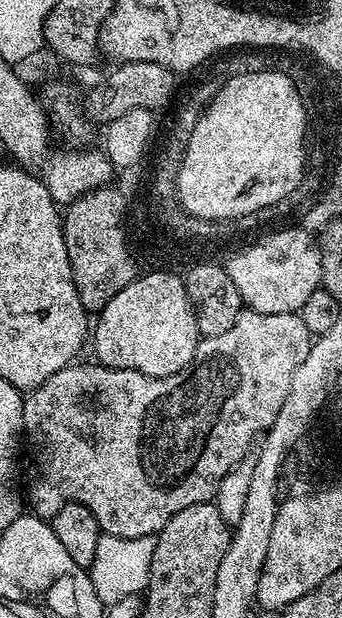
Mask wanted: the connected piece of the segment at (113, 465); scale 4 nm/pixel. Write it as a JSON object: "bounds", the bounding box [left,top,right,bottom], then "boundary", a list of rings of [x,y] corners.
{"bounds":[23,308,312,537],"boundary":[[[247,308],[228,327],[228,331],[220,335],[202,337],[196,351],[188,363],[180,371],[167,377],[149,377],[140,371],[131,369],[109,369],[106,365],[66,365],[52,379],[45,381],[40,388],[33,390],[23,403],[24,441],[30,444],[30,461],[34,464],[34,474],[30,477],[30,505],[33,516],[49,519],[70,501],[79,501],[98,521],[98,528],[103,534],[111,537],[154,537],[176,515],[176,511],[184,511],[184,507],[204,505],[213,502],[218,495],[218,485],[242,461],[252,446],[272,427],[276,415],[280,415],[280,407],[284,407],[284,398],[292,388],[292,375],[296,375],[296,367],[308,359],[308,351],[312,344],[312,334],[304,327],[298,313],[258,313]]]}

